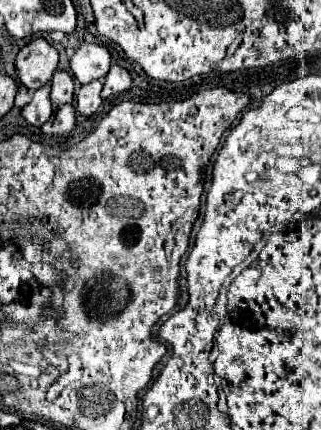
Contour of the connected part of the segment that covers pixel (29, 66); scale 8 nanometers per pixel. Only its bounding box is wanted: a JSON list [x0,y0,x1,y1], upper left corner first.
[16,38,58,90]

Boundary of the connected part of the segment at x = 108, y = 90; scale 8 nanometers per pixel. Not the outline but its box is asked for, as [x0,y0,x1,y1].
[102,66,132,98]

